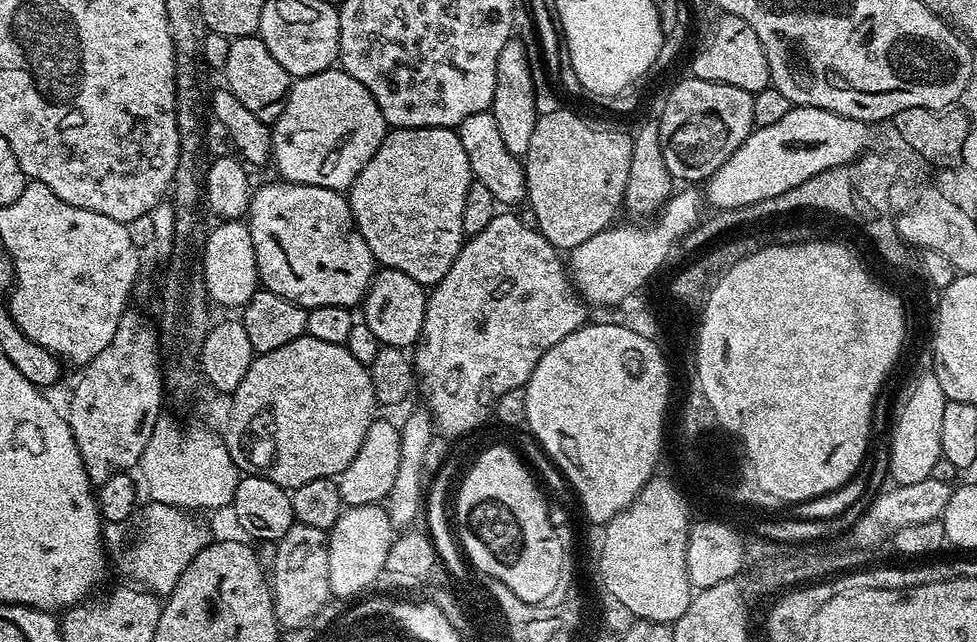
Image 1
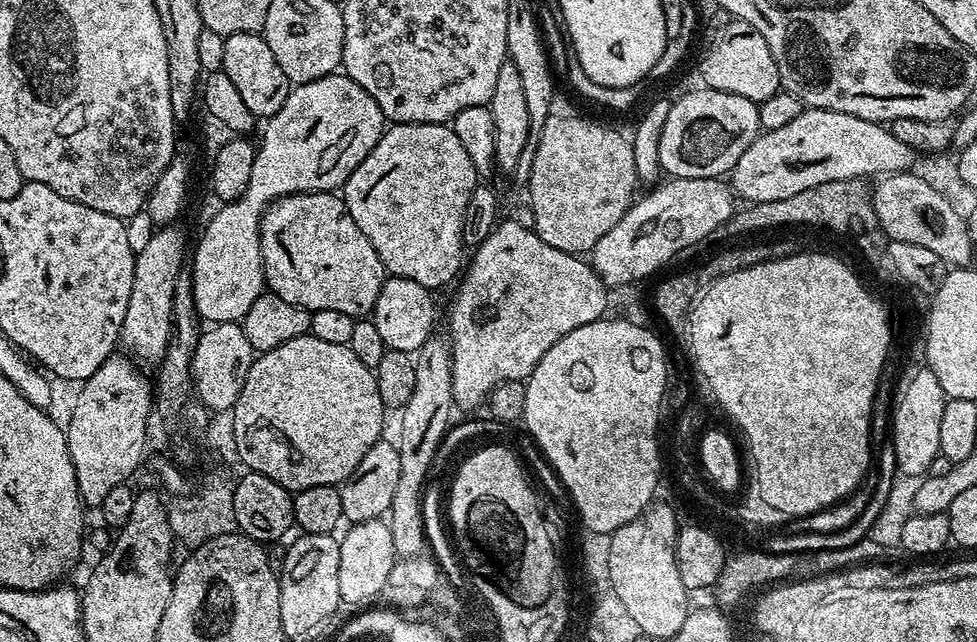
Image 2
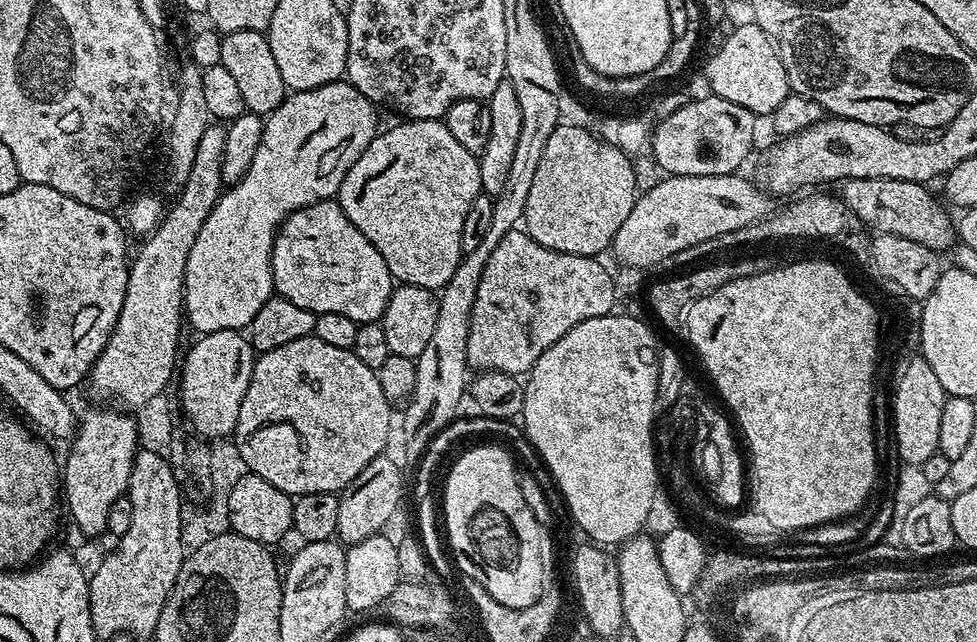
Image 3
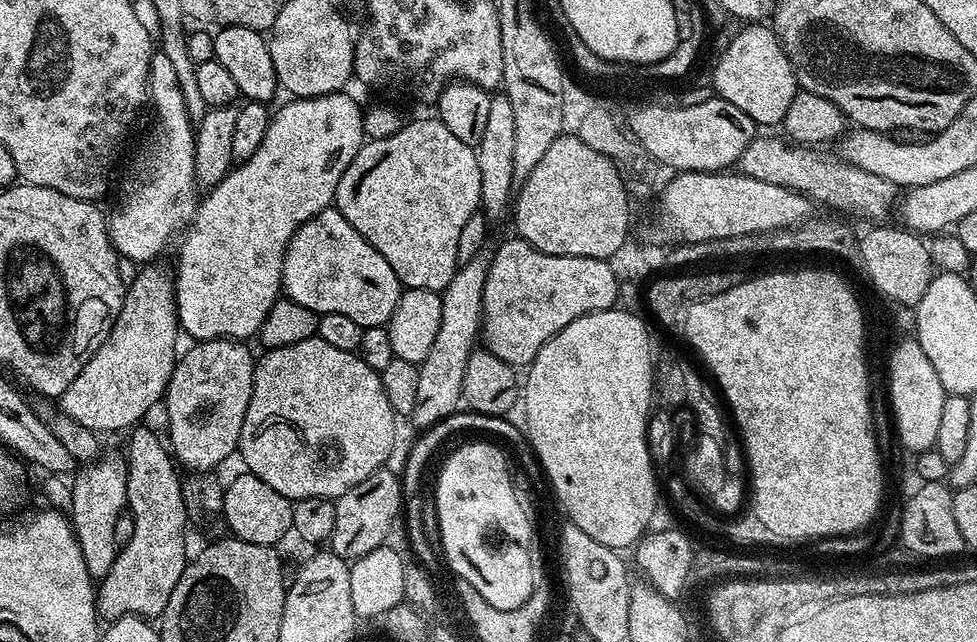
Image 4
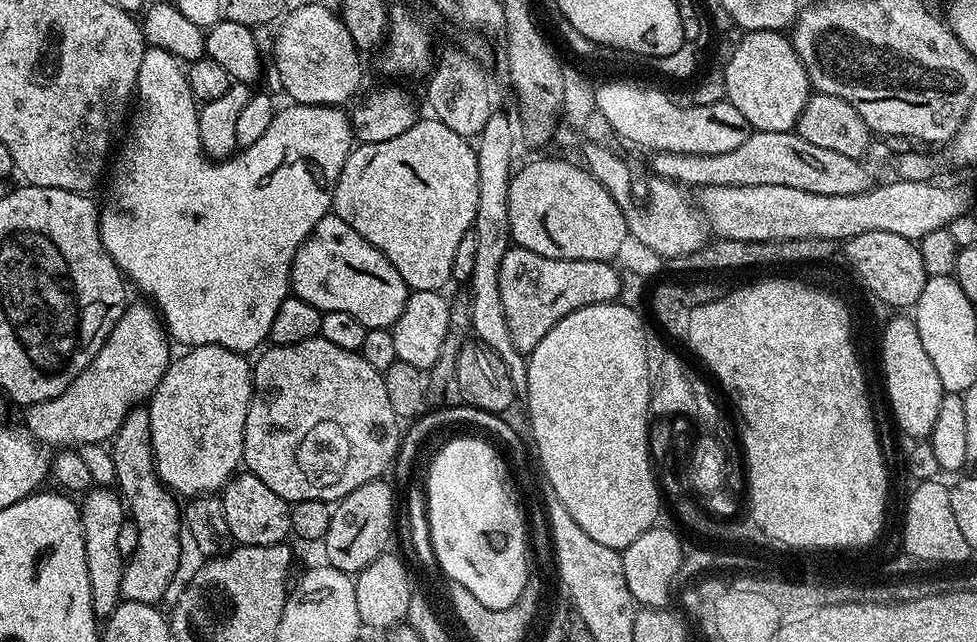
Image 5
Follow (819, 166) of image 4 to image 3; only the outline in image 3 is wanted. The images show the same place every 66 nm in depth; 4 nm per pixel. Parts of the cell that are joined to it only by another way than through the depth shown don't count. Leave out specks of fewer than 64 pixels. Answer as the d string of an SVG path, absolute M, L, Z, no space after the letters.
M866 178L845 180L839 188L838 195L846 207L873 233L898 234L910 238L910 242L922 242L922 246L937 250L951 249L957 239L953 217L948 217L949 209L943 203L940 205L925 185L890 178Z

